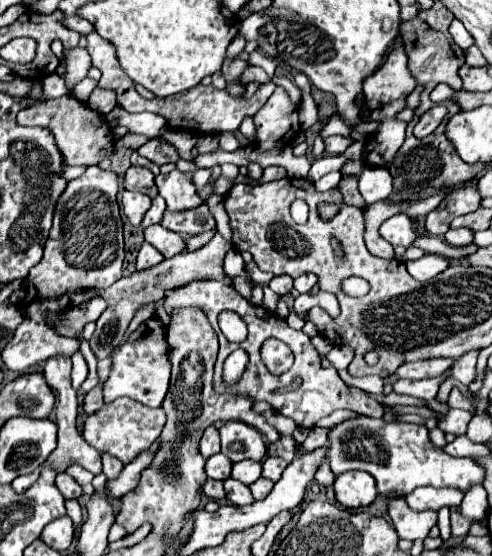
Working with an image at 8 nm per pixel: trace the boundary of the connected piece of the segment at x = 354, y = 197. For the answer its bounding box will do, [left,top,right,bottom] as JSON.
[340,176,364,208]

